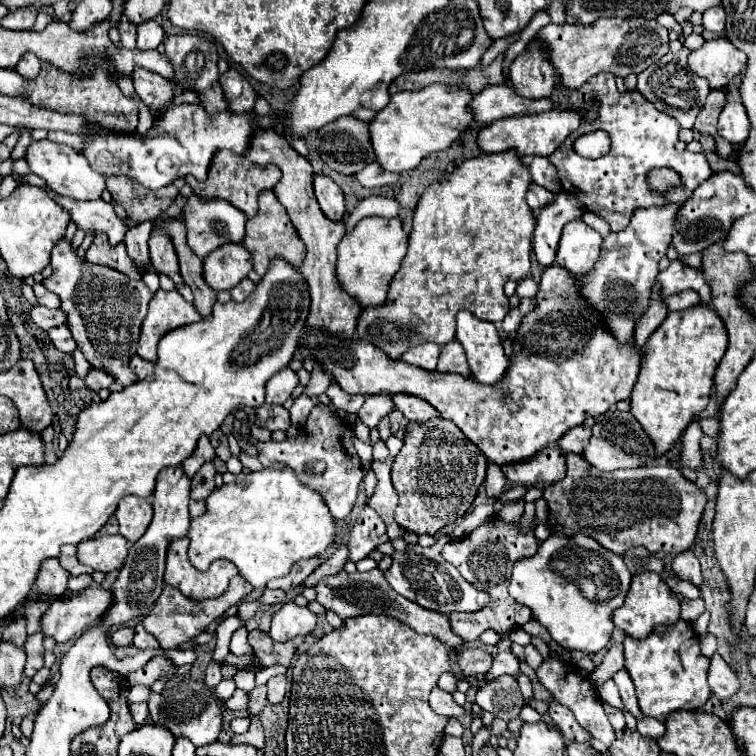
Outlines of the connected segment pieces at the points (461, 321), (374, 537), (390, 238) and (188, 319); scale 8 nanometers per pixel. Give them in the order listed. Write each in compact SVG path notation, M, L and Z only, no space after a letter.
M459 311L457 315L457 341L463 345L465 353L467 353L467 361L471 367L473 377L483 383L483 385L495 385L499 381L503 381L507 369L509 369L509 361L505 359L505 351L497 333L497 327L493 323L487 323L475 315L471 315L469 311Z
M365 507L351 529L351 537L347 543L349 549L349 561L357 563L359 559L367 557L373 549L377 549L381 543L387 543L387 533L385 533L385 523L383 519L371 509Z
M361 219L353 233L347 233L339 243L337 259L337 281L343 283L345 293L359 301L359 307L383 305L393 275L401 267L401 259L407 255L407 233L399 219Z
M159 289L149 303L149 313L147 313L143 327L141 327L141 339L139 339L137 355L155 363L159 339L165 333L169 333L177 327L195 323L199 319L201 319L201 315L197 313L197 309L191 303L187 303L179 295L177 289L173 289L173 291Z

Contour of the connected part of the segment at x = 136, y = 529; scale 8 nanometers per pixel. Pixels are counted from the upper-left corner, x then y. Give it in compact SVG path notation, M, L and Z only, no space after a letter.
M123 497L115 517L119 521L119 533L129 541L135 543L149 527L153 517L153 507L147 499L141 497Z

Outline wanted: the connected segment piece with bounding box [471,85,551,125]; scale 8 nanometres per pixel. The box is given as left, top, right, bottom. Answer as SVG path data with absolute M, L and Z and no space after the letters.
M491 85L473 97L471 107L475 111L475 121L487 125L503 117L549 111L551 99L525 99L509 85Z

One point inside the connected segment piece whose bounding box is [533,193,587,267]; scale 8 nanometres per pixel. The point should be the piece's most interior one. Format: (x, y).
(551, 219)

